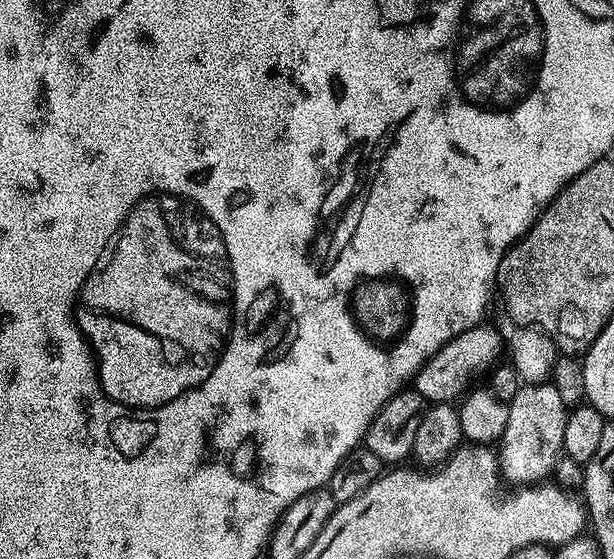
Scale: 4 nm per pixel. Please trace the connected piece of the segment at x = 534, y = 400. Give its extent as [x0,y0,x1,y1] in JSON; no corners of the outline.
[499,383,567,487]

